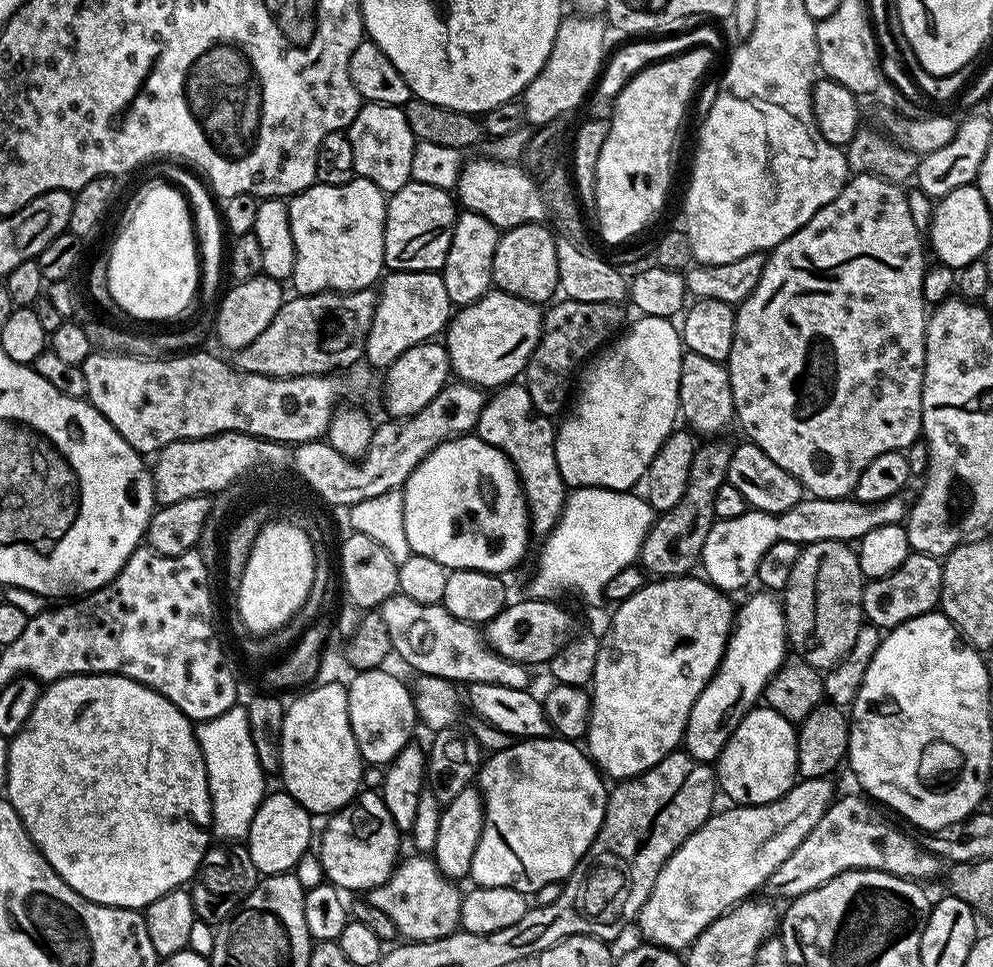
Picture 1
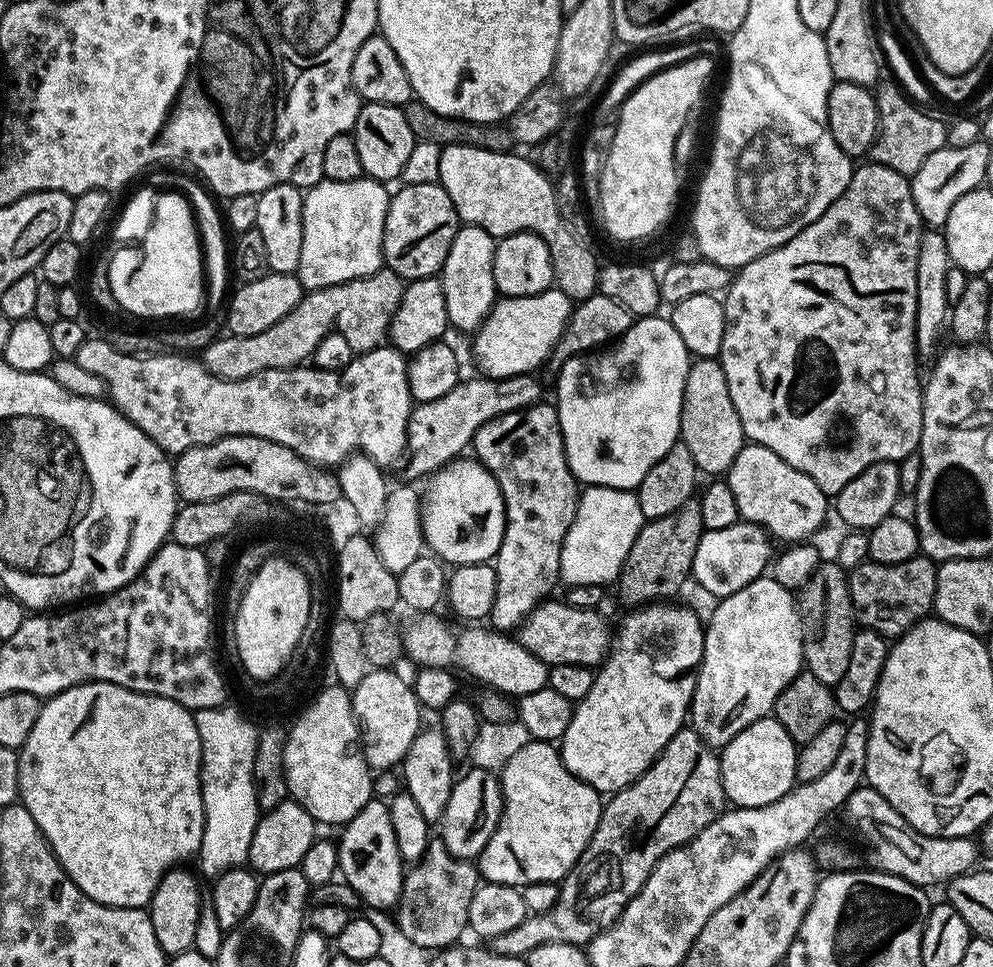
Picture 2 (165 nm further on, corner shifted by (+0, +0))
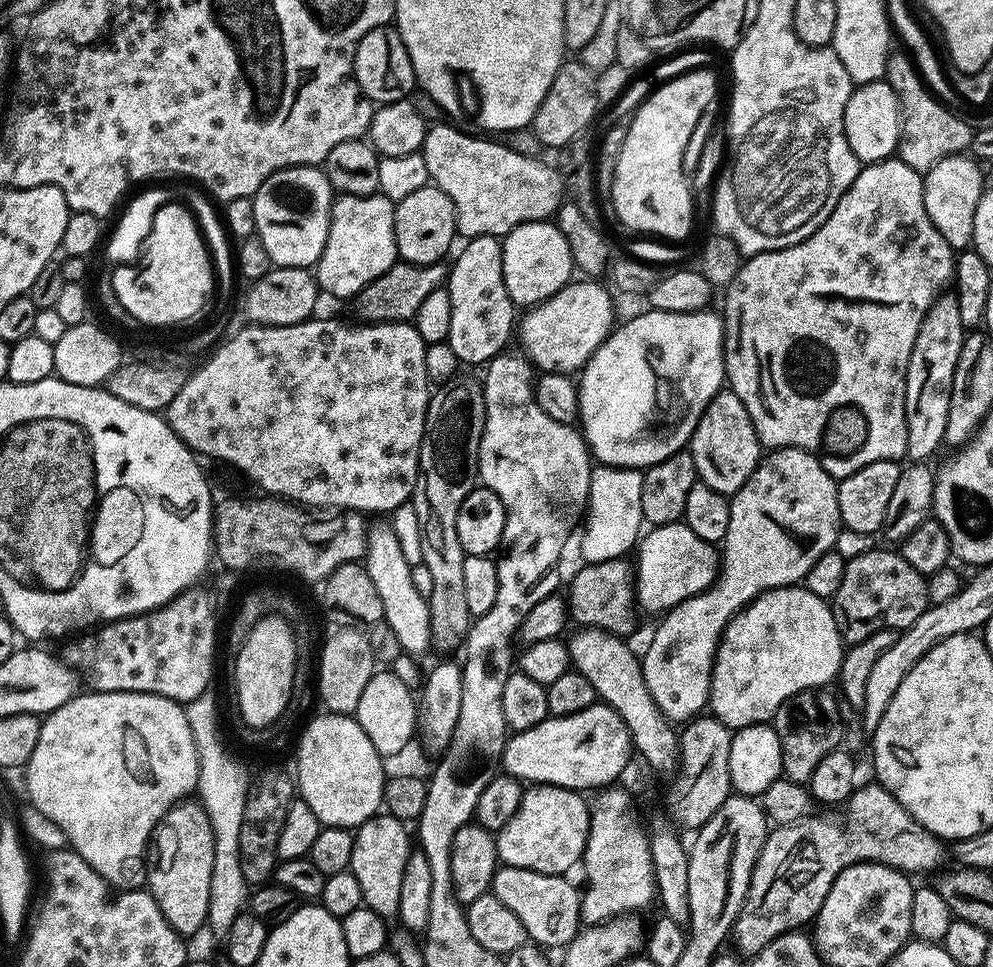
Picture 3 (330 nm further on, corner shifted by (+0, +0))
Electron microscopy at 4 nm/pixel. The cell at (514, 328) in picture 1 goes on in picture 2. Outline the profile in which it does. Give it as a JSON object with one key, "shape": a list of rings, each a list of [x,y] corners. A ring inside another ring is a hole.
{"shape":[[[558,287],[533,296],[505,296],[497,299],[484,323],[475,333],[476,360],[485,377],[501,380],[523,372],[535,373],[547,356],[551,357],[572,317],[574,301]]]}

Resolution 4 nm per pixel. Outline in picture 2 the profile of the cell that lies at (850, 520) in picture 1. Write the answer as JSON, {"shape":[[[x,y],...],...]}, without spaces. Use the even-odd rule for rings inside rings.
{"shape":[[[737,522],[734,526],[726,526],[726,530],[707,530],[701,536],[694,554],[691,579],[696,579],[715,598],[734,594],[765,575],[770,564],[768,543],[768,534],[758,524]]]}

